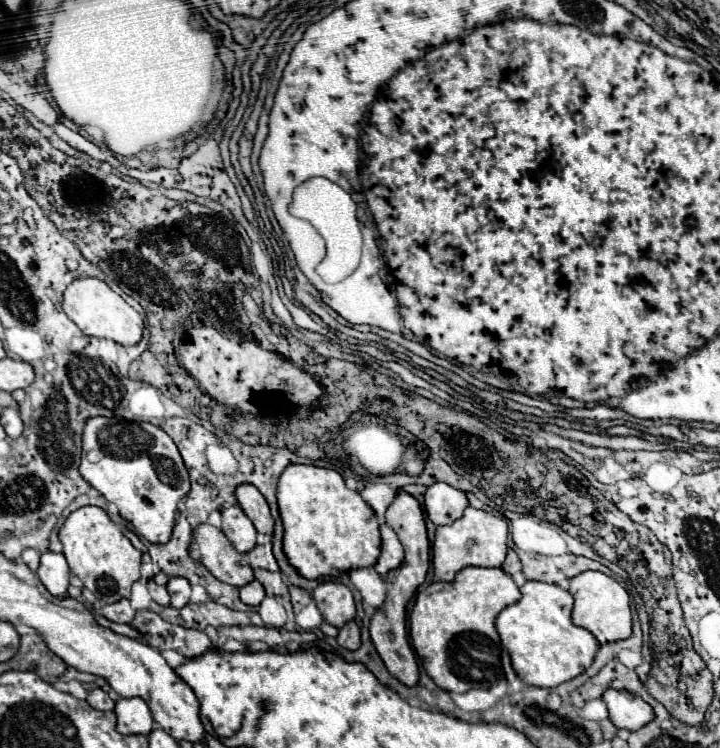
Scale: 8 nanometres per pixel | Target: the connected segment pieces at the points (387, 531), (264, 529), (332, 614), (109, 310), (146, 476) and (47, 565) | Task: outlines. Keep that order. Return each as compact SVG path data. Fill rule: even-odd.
M381 524L379 532L381 532L381 556L375 564L375 570L385 576L389 570L397 568L403 562L403 546L397 534L387 524Z
M239 484L235 488L235 498L247 518L257 524L257 532L271 534L273 532L273 518L263 494L253 484Z
M321 582L313 590L313 600L317 602L317 608L323 614L325 622L329 622L335 628L343 628L349 620L355 618L353 594L343 584Z
M79 278L69 284L63 294L63 310L87 336L111 338L123 346L133 346L143 336L143 318L99 278Z
M89 418L83 430L83 452L81 452L81 476L99 490L109 502L119 508L121 518L135 526L135 532L151 544L165 544L173 534L177 504L191 490L189 474L183 464L183 458L175 446L175 442L165 434L159 426L149 422L127 422L121 418ZM161 476L167 476L163 482Z
M45 552L41 554L41 564L37 570L37 576L45 588L57 596L65 598L67 596L67 586L69 586L69 566L63 554L55 552Z

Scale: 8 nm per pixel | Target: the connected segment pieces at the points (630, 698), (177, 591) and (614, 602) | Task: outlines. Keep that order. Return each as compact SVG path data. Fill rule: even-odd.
M607 690L603 694L603 700L609 708L611 722L617 728L625 728L629 732L643 728L655 716L653 708L643 698L627 692L627 690Z
M169 578L167 592L171 596L171 606L173 608L183 608L189 602L191 586L189 586L189 582L185 578Z
M581 572L571 578L569 594L575 598L573 604L573 624L589 630L601 644L615 642L631 636L631 608L627 590L601 572Z

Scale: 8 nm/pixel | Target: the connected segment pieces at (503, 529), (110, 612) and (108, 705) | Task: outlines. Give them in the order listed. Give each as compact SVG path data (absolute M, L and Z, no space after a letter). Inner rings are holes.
M465 508L459 520L455 520L449 526L439 526L435 530L433 572L439 580L451 582L455 574L465 566L489 566L489 568L501 566L505 554L507 554L507 522L489 512Z
M119 600L119 602L115 602L115 604L107 604L107 606L101 608L101 612L103 612L103 616L105 616L107 620L111 620L111 622L121 622L121 624L131 622L133 616L135 616L135 610L131 608L129 600Z
M93 688L93 690L87 694L85 700L89 702L91 708L97 708L97 710L101 710L101 712L107 712L107 710L113 710L113 708L115 708L115 702L113 702L113 700L109 698L109 694L103 692L101 688Z

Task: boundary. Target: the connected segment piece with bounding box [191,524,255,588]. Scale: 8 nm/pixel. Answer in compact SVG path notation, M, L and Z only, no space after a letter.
M201 524L195 530L191 556L225 584L241 588L255 580L253 568L247 564L245 556L233 548L231 540L219 528L209 524Z

